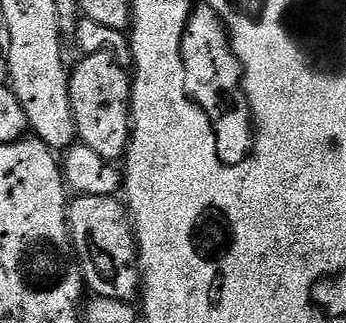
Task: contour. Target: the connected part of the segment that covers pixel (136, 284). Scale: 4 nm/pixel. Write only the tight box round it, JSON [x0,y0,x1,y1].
[68,194,142,302]

